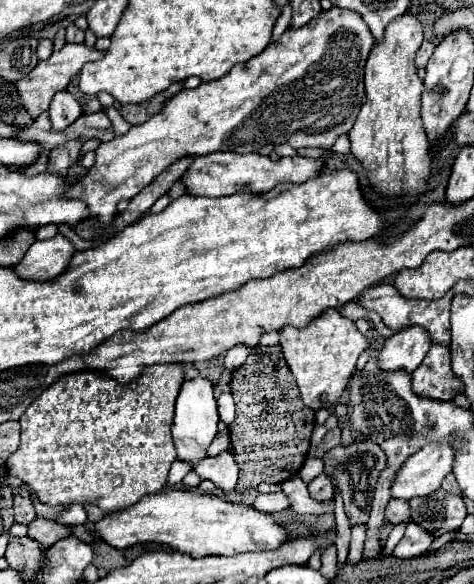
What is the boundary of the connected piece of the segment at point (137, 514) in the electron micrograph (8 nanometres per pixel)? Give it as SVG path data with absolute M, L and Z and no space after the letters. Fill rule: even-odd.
M167 490L167 492L159 492L159 494L149 494L143 496L137 504L133 504L131 508L125 508L121 512L113 512L103 516L97 524L95 524L97 534L101 536L103 542L107 542L109 546L117 548L117 550L125 550L133 544L143 544L143 542L157 542L157 544L167 544L179 552L189 552L191 556L235 556L241 552L265 552L265 550L275 550L279 548L285 538L287 538L287 530L283 526L279 526L271 514L259 512L253 506L245 506L245 504L233 504L227 502L219 496L209 496L209 494L201 494L201 492L193 492L193 490Z

